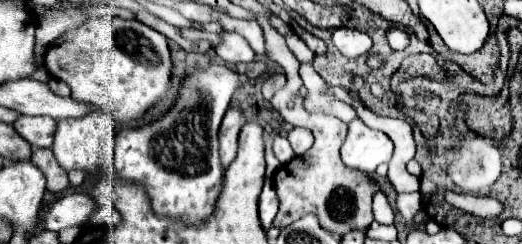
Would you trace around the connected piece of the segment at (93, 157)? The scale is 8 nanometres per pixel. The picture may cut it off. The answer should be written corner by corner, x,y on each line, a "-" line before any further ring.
94,110
84,118
76,120
60,120
54,136
54,156
64,170
82,170
86,174
96,172
112,172
112,158
114,158
114,142
116,142
116,128
110,114
102,110

